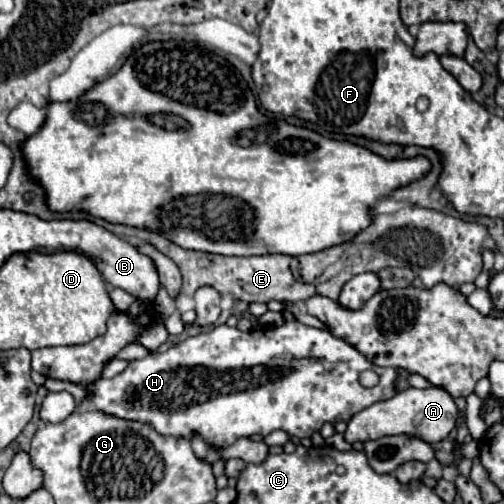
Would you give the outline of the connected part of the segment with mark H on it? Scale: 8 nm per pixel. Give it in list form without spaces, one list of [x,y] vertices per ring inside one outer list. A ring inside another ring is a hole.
[[[290,320],[284,326],[260,326],[260,330],[252,332],[240,332],[238,328],[230,326],[216,326],[210,332],[170,346],[166,352],[148,354],[142,360],[128,362],[126,370],[110,380],[98,380],[92,386],[84,386],[46,378],[44,386],[50,392],[70,392],[76,400],[76,408],[80,408],[84,402],[92,402],[94,408],[104,414],[144,422],[160,436],[190,440],[194,434],[200,434],[206,444],[216,442],[216,446],[230,446],[242,436],[268,436],[274,430],[284,430],[290,436],[306,438],[314,430],[320,430],[324,422],[348,422],[352,414],[368,408],[378,400],[390,398],[394,394],[394,378],[396,368],[374,366],[356,348],[332,336],[328,330],[310,328],[302,322]],[[368,368],[380,376],[380,382],[374,388],[364,388],[358,382],[360,372]]]

